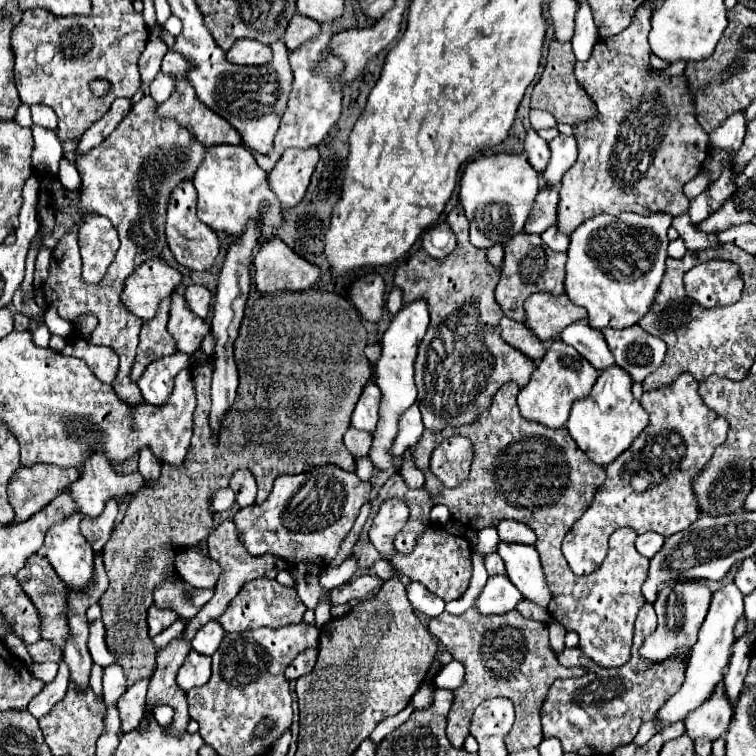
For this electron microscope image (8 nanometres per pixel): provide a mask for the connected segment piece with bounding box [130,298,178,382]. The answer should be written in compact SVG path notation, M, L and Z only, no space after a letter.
M164 298L158 304L156 316L142 324L138 354L136 354L132 372L130 372L130 380L132 382L138 382L138 378L142 376L142 372L146 370L148 364L152 364L154 360L164 358L164 356L172 356L178 350L174 338L166 330L168 308L170 308L170 298Z

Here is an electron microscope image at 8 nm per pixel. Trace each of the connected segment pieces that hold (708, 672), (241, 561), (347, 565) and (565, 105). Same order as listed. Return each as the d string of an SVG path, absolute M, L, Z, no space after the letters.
M734 582L722 586L714 592L710 610L708 610L706 620L698 634L698 642L694 644L692 656L688 658L686 680L684 680L682 688L672 696L672 700L668 700L668 704L664 704L664 708L660 708L660 712L658 712L658 718L664 722L664 726L668 726L676 720L684 720L686 714L692 708L698 708L712 694L712 688L718 686L718 682L722 680L722 670L724 670L724 666L728 666L728 660L730 660L730 652L732 652L732 644L734 644L732 630L734 630L736 622L740 620L742 612L744 612L744 596L736 588Z
M232 518L220 522L220 526L208 536L208 552L210 552L210 558L212 558L212 560L220 562L220 566L222 566L222 576L220 576L220 580L218 580L218 584L216 584L216 588L214 588L214 590L216 590L214 598L212 598L212 600L190 620L190 624L186 626L184 636L188 636L188 640L192 640L192 636L194 636L206 622L216 620L216 618L226 610L226 606L230 604L230 600L240 592L242 584L246 584L248 580L260 578L260 576L264 576L264 578L276 578L278 570L282 568L282 562L280 562L278 556L272 556L272 554L252 556L252 554L244 548L244 544L240 542L238 530L236 530L236 524L234 524Z
M350 556L350 558L346 558L338 568L326 568L326 570L322 572L320 582L324 584L324 588L332 590L332 588L336 588L336 586L348 582L348 580L354 576L356 570L358 570L358 558L356 558L356 556Z
M552 40L550 48L548 48L546 68L532 92L532 106L550 112L556 118L556 122L578 124L578 122L588 120L588 116L596 114L596 108L588 100L588 94L582 92L580 84L574 78L574 62L576 62L576 58L572 56L572 44L560 44L560 42Z

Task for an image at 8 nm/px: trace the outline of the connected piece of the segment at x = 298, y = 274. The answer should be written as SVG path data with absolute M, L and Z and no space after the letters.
M280 238L266 240L254 254L254 286L262 294L276 294L282 290L308 290L320 282L320 268L292 252Z

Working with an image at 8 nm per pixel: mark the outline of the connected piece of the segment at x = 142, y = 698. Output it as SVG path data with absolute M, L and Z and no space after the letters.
M140 680L118 698L116 708L122 720L122 730L120 730L122 734L140 726L140 720L144 718L146 712L146 688L148 688L148 680Z

